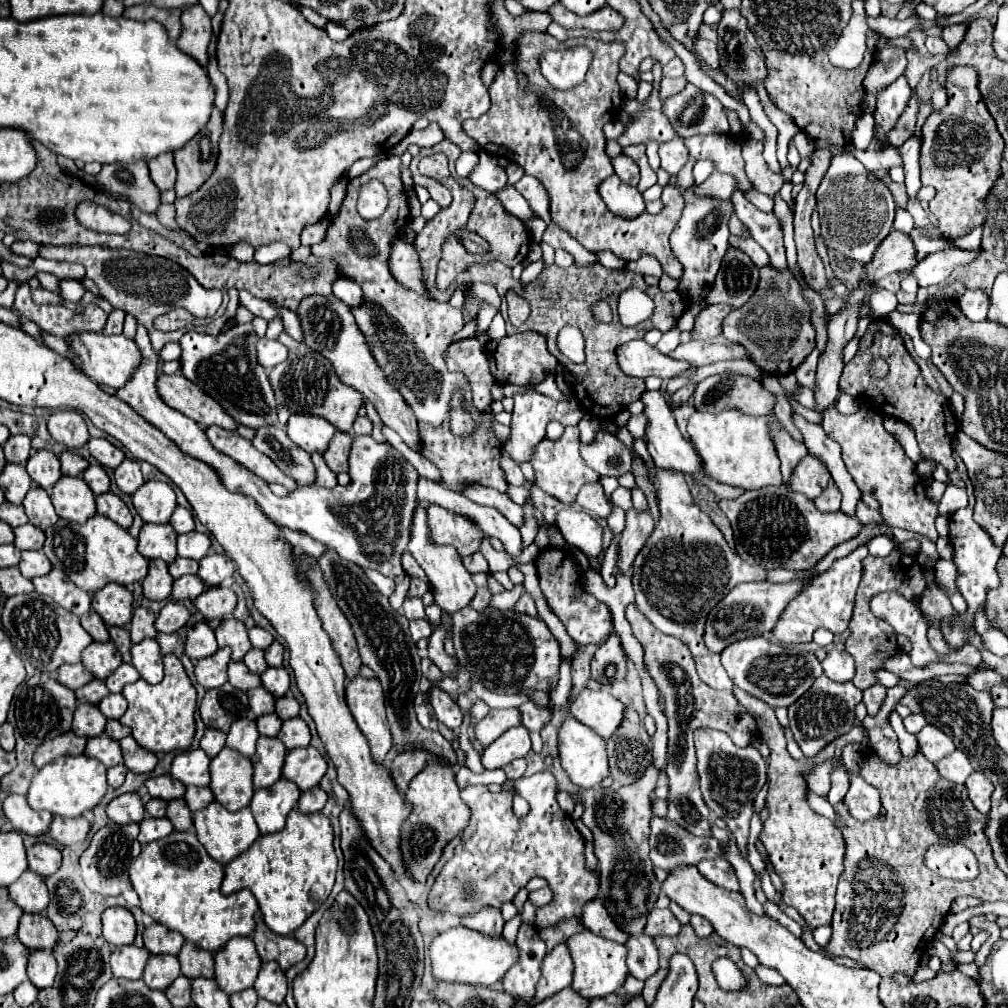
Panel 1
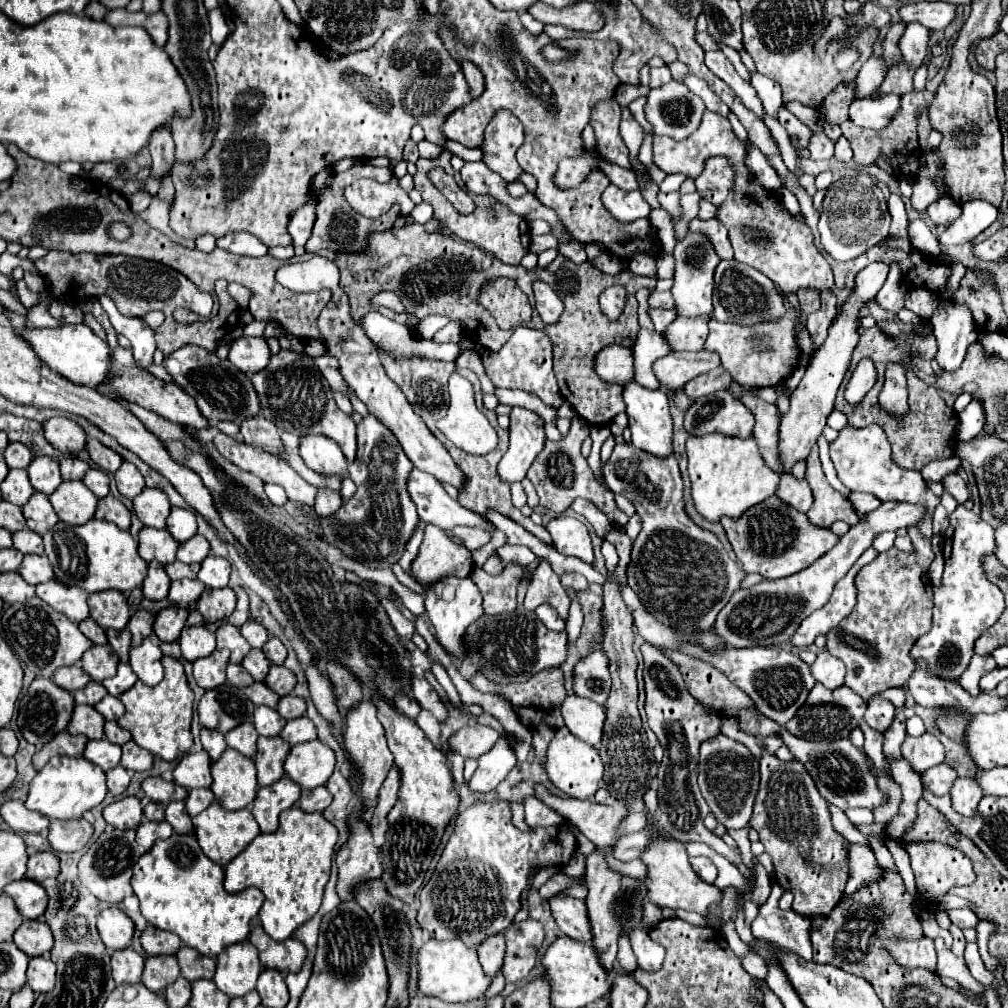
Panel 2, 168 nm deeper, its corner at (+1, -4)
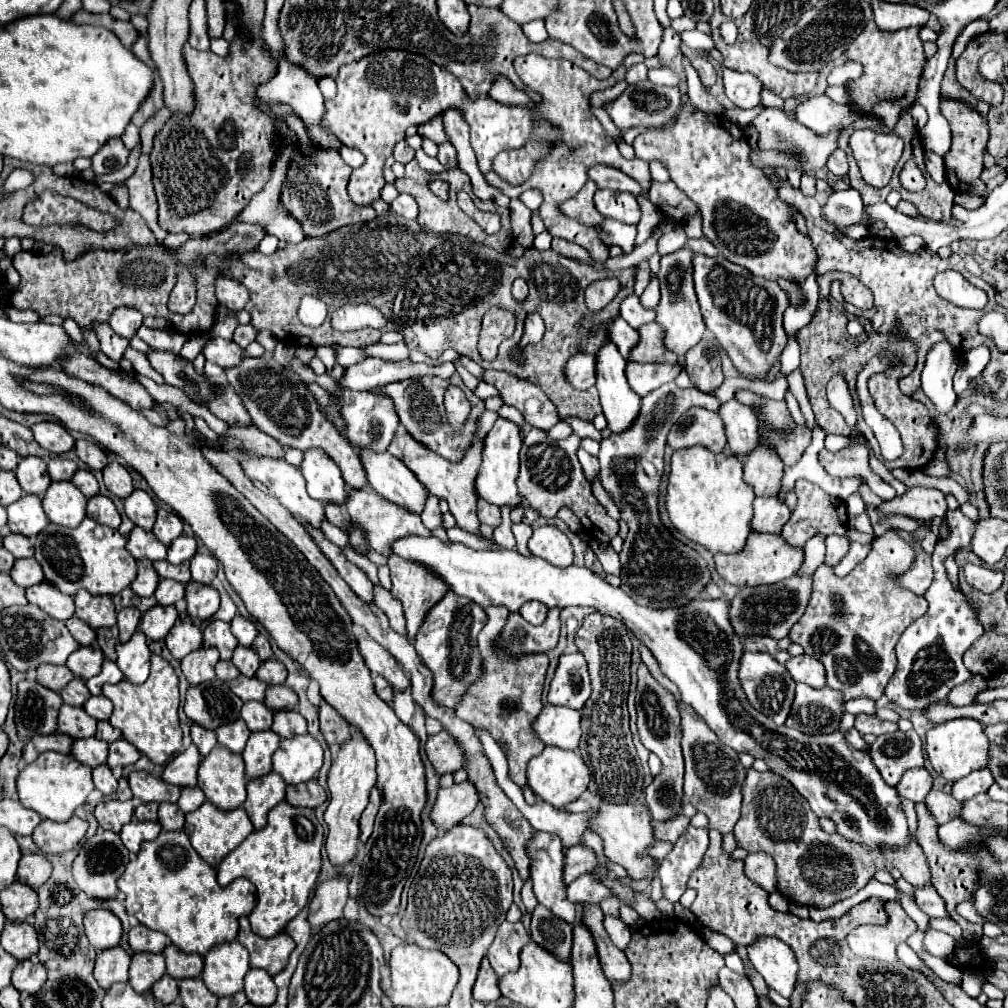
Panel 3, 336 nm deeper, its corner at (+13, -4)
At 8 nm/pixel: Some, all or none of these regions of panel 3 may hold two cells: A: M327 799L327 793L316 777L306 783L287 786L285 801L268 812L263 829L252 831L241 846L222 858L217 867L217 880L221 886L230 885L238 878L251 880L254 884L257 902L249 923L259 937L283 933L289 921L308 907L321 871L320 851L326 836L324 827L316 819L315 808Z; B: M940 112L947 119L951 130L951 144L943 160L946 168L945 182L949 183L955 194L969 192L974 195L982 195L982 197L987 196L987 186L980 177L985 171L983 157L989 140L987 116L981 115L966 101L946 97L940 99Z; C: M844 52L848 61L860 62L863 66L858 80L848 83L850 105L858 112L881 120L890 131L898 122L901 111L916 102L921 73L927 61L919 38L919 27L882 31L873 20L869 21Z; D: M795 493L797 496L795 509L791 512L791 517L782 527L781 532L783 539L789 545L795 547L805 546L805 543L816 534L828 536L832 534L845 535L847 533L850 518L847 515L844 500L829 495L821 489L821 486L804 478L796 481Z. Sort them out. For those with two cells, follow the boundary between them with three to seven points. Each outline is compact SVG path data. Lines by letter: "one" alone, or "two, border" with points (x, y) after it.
A: two, border (285, 801), (295, 806), (305, 806), (314, 809)
B: one
C: one
D: one

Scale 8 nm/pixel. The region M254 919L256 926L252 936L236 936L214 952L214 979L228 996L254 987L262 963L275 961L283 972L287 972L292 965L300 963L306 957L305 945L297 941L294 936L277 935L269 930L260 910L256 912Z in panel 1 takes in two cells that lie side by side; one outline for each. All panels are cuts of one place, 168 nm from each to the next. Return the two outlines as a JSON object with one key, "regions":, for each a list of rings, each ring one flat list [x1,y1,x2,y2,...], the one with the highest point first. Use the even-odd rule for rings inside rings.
{"regions":[[[260,910,256,912,255,930,252,932,252,942,262,963,275,961,283,972,287,972,292,965,300,963,306,957,307,951,303,943,294,936,277,935,265,925]],[[236,936,214,952,214,979,231,996,254,987,261,965,252,936]]]}

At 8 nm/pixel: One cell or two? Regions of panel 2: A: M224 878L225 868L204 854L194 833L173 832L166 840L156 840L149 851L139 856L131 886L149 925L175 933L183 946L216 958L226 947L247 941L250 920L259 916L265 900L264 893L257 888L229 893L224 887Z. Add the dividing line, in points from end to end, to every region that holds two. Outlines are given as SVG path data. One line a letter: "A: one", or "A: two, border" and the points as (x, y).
A: one

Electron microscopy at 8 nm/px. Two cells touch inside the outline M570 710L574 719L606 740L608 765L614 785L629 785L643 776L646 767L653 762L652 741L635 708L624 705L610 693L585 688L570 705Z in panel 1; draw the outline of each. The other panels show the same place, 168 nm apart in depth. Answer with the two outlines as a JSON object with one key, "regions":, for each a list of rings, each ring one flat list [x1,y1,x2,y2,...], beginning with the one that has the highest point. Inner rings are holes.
{"regions":[[[585,688,570,705,570,710,574,719,608,740,619,730,626,705,610,693]],[[626,706,619,730,606,740,608,765,614,785,634,783,653,762,651,736,639,718,635,708]]]}

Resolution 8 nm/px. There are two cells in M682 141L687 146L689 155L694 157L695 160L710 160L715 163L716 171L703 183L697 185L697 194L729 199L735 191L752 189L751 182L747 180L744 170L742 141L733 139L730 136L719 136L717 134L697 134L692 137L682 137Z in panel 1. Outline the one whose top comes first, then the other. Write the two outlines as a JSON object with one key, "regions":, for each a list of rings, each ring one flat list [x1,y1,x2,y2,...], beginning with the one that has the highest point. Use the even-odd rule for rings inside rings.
{"regions":[[[717,134,682,137,682,141,687,146,689,155,695,160,713,161,716,171,727,173,737,179,740,191,752,189,744,170,742,141]],[[715,171,696,188,696,193,702,196,725,199,729,199,735,191,739,191,737,179,720,171]]]}

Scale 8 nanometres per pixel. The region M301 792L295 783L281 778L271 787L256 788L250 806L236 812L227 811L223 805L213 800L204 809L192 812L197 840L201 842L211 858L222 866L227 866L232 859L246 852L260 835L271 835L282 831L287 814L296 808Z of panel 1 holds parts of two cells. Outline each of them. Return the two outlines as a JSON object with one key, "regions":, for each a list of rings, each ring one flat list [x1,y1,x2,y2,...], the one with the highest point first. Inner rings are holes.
{"regions":[[[281,778,267,788,256,788,250,810,260,835,278,833,285,827,287,814,296,808,301,792,295,783]],[[213,800,204,809,192,812,192,817,197,840,201,842,210,857,222,866,227,866,232,859,238,858,238,855,246,852,260,837,260,831,257,828,250,806,232,812,227,811,223,805]]]}

